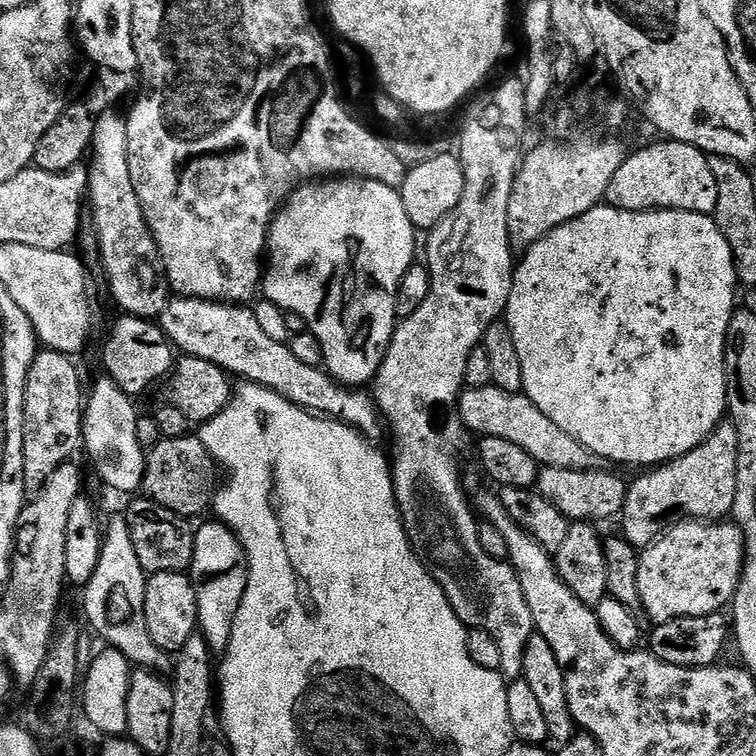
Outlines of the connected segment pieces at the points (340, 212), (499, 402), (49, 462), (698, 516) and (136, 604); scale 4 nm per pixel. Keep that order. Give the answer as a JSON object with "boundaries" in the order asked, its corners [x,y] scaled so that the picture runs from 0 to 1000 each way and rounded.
{"boundaries":[[[[475,235],[409,241],[393,249],[360,290],[352,329],[353,354],[347,365],[348,396],[368,403],[377,414],[402,422],[407,438],[423,455],[427,485],[444,507],[487,511],[496,504],[524,440],[524,390],[532,362],[550,344],[552,308],[525,250],[499,238]]],[[[655,511],[619,513],[610,517],[606,544],[620,573],[630,575],[631,571],[635,579],[669,579],[669,585],[690,590],[701,606],[721,619],[775,622],[790,618],[791,604],[775,595],[765,579],[754,579],[743,563],[733,563],[731,556],[722,553],[722,548],[717,548],[717,542],[712,542],[712,537],[706,537],[706,532],[701,532],[692,519],[671,519]]],[[[53,463],[33,505],[32,534],[32,649],[50,653],[77,622],[108,593],[112,515],[106,515],[106,492],[87,466]]],[[[955,558],[913,601],[853,624],[853,630],[832,639],[823,679],[823,708],[843,728],[856,725],[873,713],[880,700],[901,688],[952,690],[967,679],[971,642],[976,639],[976,569],[966,558]]],[[[159,680],[144,693],[142,689],[135,708],[138,721],[130,738],[130,754],[124,754],[124,765],[119,765],[110,779],[111,815],[118,828],[139,847],[136,851],[142,856],[155,857],[171,878],[190,886],[221,885],[225,878],[224,864],[210,857],[198,844],[198,833],[193,833],[196,762],[183,743],[183,733],[177,733],[177,716],[172,712],[168,681]]]]}

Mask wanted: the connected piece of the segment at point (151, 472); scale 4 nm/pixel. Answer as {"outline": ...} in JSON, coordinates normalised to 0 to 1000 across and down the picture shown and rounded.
{"outline":[[[263,575],[213,581],[212,586],[194,599],[190,610],[188,651],[194,660],[241,685],[265,683],[274,672],[276,676],[282,671],[288,649],[286,624],[288,626],[288,615],[272,595],[272,590],[267,590]]]}

